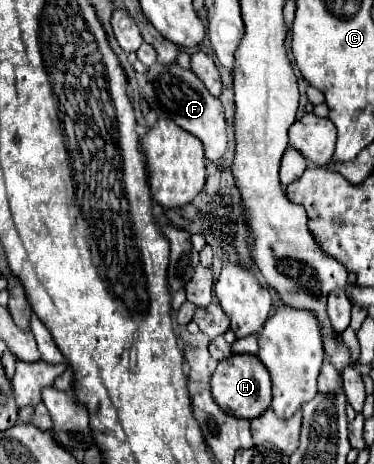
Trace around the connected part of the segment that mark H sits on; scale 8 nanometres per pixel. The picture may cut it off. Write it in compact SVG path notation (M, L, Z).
M233 354L219 362L217 370L211 378L211 392L215 402L221 406L221 410L237 416L237 418L257 418L261 412L265 412L271 404L271 380L269 372L265 370L263 362L253 354Z

